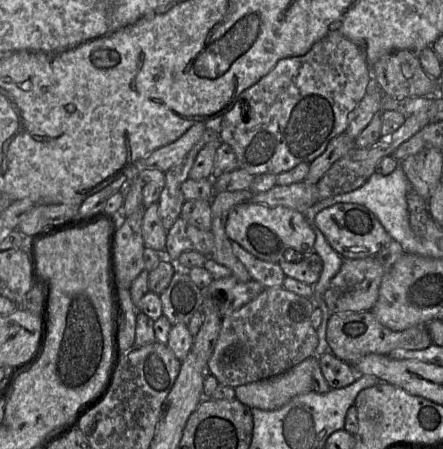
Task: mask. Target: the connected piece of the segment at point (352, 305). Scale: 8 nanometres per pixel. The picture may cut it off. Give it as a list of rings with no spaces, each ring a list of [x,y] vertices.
[[[374,257],[345,259],[324,293],[331,313],[371,311],[386,269]]]

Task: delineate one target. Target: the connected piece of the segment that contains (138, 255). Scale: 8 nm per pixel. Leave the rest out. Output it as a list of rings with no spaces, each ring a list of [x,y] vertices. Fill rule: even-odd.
[[[141,205],[130,216],[119,221],[113,263],[113,279],[119,288],[130,289],[132,282],[144,270],[146,246],[142,236],[142,220],[145,209]]]

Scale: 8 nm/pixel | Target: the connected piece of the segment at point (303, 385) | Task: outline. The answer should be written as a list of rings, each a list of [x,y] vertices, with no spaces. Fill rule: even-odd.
[[[315,353],[286,372],[235,388],[235,398],[250,408],[277,410],[295,396],[312,391],[312,376],[319,356]]]

